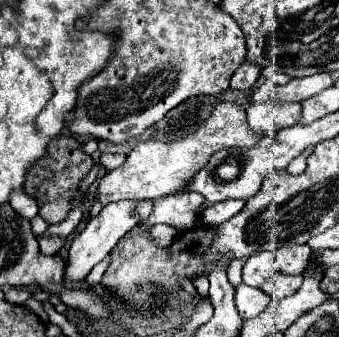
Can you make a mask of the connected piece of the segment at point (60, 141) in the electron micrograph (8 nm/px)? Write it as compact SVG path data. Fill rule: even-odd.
M58 137L48 143L46 157L38 159L36 165L30 167L30 171L26 173L24 187L30 195L34 195L38 199L40 215L48 223L58 223L72 209L70 201L72 201L72 197L76 197L78 185L88 175L90 169L92 169L92 157L82 151L80 143L76 143L72 137Z

